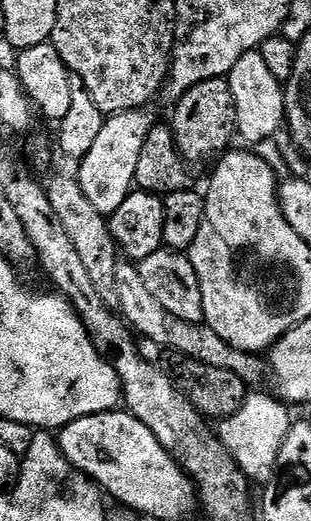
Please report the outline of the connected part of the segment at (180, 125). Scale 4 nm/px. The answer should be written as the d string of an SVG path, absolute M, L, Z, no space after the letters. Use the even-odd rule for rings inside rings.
M227 78L207 79L194 85L181 99L175 100L173 107L176 108L173 109L170 120L172 136L178 153L184 158L185 163L195 165L195 163L204 163L207 159L215 160L233 146L232 138L235 140L238 135L236 106L234 93Z

